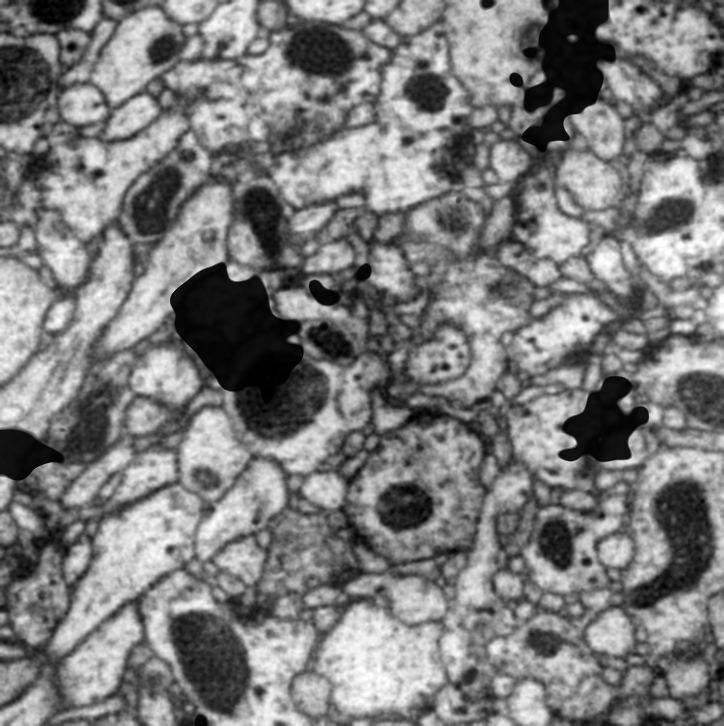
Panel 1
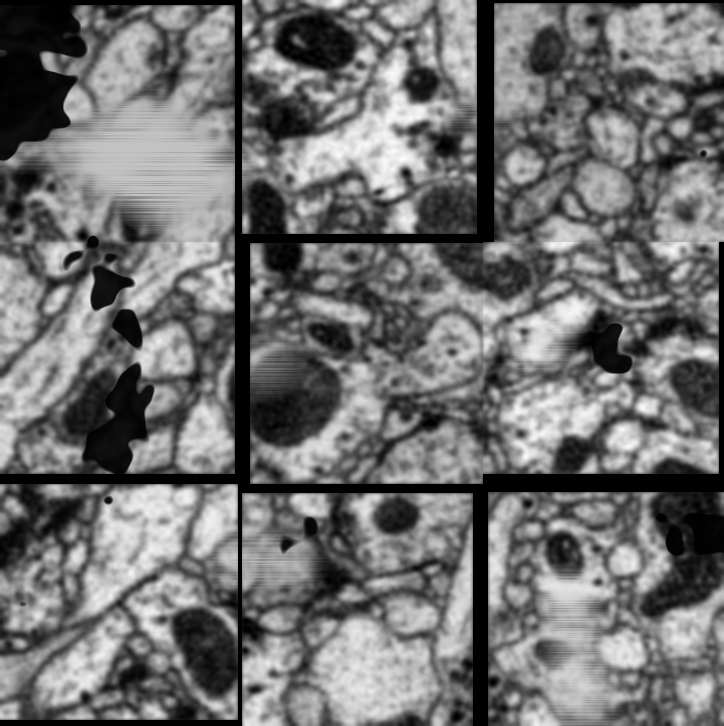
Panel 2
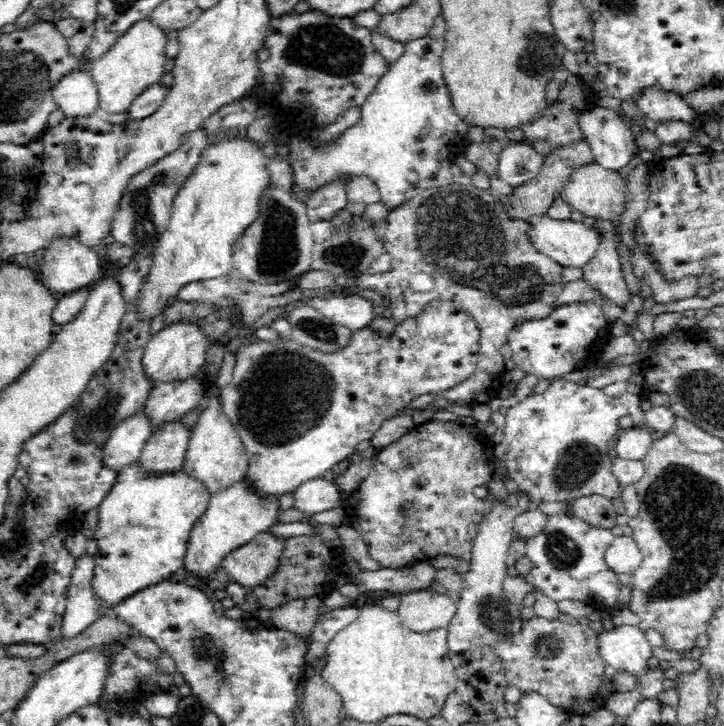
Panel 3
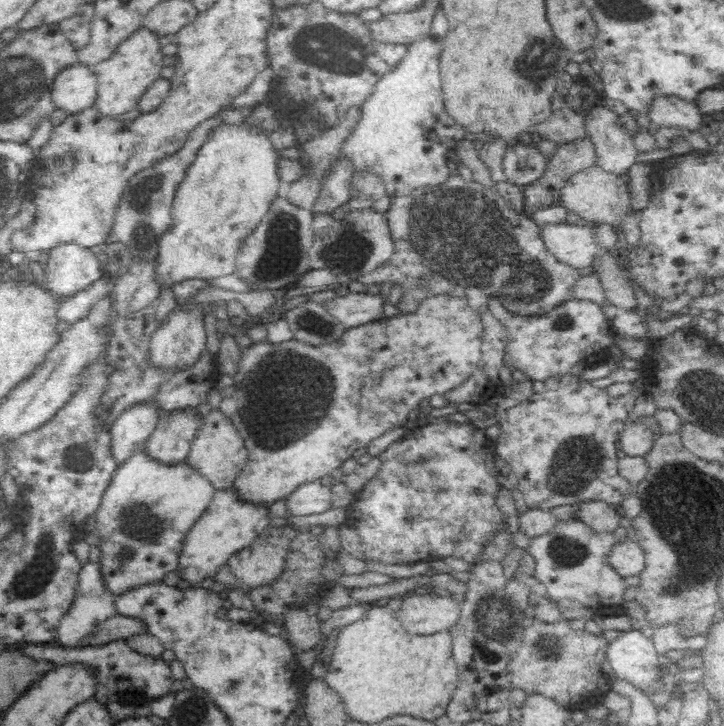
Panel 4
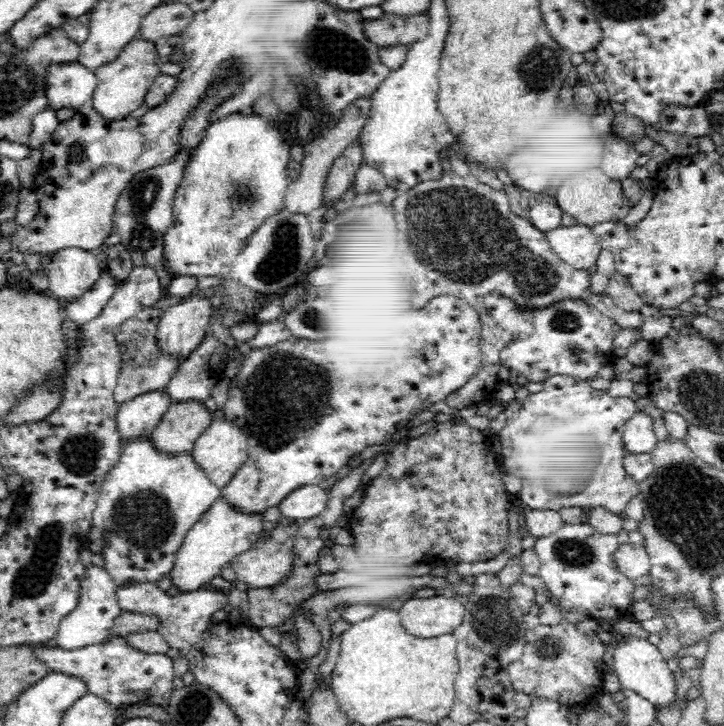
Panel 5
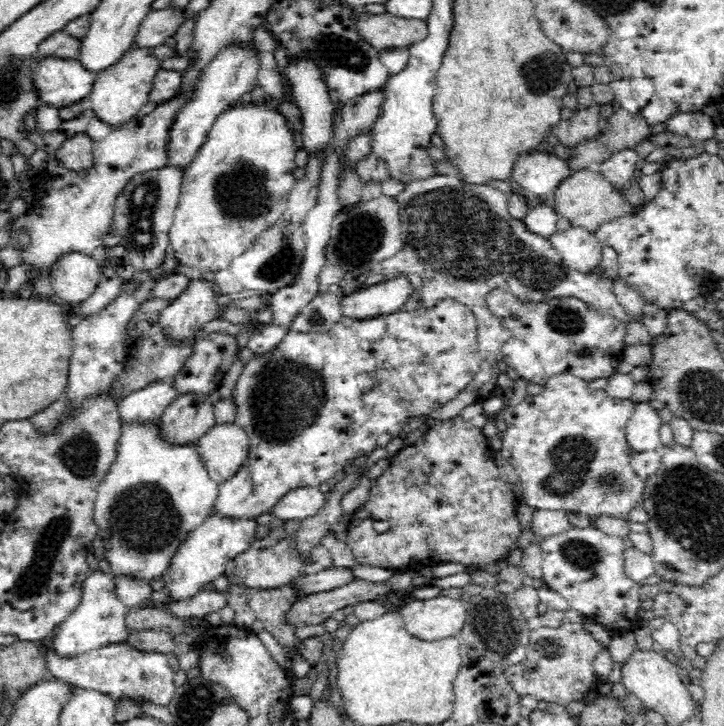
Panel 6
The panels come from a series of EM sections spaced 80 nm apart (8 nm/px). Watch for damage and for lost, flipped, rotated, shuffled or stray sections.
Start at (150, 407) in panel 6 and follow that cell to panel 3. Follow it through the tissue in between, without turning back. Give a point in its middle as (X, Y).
(125, 446)

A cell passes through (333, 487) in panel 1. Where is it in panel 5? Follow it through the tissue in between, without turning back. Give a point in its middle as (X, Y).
(303, 503)

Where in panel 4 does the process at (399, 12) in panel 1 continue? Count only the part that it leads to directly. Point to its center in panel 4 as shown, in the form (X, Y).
(403, 28)

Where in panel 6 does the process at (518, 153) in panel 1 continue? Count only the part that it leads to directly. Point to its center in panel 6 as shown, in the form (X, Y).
(538, 172)

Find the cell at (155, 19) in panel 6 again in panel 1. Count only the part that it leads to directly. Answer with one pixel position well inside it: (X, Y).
(190, 6)

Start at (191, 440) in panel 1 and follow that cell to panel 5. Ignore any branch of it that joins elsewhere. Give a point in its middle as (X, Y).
(222, 450)

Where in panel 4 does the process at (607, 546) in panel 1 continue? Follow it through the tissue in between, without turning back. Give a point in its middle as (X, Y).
(627, 558)

